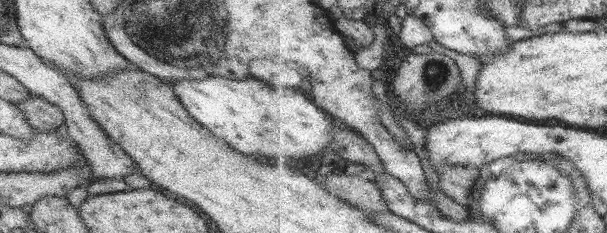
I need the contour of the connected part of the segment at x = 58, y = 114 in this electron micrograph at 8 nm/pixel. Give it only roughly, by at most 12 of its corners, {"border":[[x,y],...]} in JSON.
{"border":[[33,94],[16,106],[30,126],[56,130],[66,122],[57,106]]}

